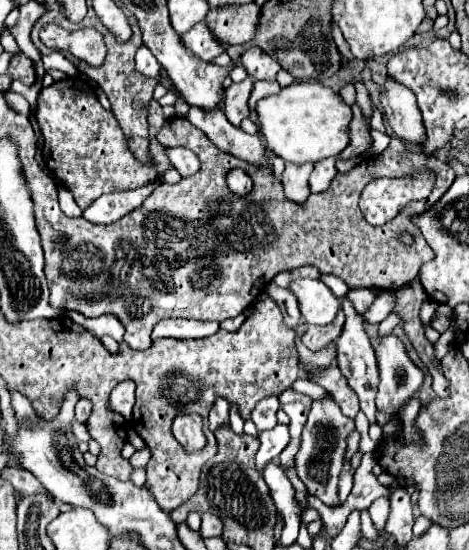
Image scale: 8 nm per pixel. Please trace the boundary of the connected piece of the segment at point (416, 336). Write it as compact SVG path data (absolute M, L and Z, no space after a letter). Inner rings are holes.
M409 282L407 286L401 286L395 290L395 306L393 312L401 318L405 334L409 338L409 344L417 350L421 362L431 372L432 389L437 396L447 396L447 380L441 372L441 364L435 360L433 344L427 342L423 334L423 324L419 320L419 308L421 302L427 298L423 286L419 282Z

